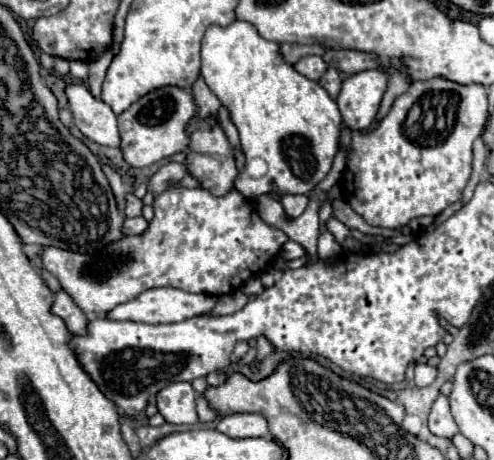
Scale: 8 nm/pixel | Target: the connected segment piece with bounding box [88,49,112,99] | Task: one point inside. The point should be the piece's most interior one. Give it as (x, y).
(98, 68)

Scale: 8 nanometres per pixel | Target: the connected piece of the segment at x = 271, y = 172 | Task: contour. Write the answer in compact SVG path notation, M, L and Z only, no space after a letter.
M236 19L228 27L210 25L202 39L202 77L206 79L206 85L212 89L212 93L228 109L230 121L240 133L240 147L246 159L262 157L268 163L268 173L262 179L252 179L246 173L236 177L234 187L240 189L244 197L256 199L264 193L306 195L326 177L340 147L342 117L338 105L334 99L330 99L320 83L306 79L294 69L294 65L284 61L278 43L262 39L256 27L248 21Z

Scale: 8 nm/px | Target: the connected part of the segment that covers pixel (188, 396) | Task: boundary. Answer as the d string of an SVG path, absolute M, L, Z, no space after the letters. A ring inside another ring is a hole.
M172 383L156 393L156 405L168 423L194 425L196 415L196 391L190 383Z

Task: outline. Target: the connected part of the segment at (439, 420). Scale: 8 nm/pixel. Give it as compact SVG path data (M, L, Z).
M438 395L438 399L434 401L432 405L432 411L430 411L430 419L428 419L428 427L434 435L440 435L440 437L446 437L446 439L452 439L458 429L456 429L456 421L452 419L452 413L450 413L450 405L448 405L448 397L446 395Z

